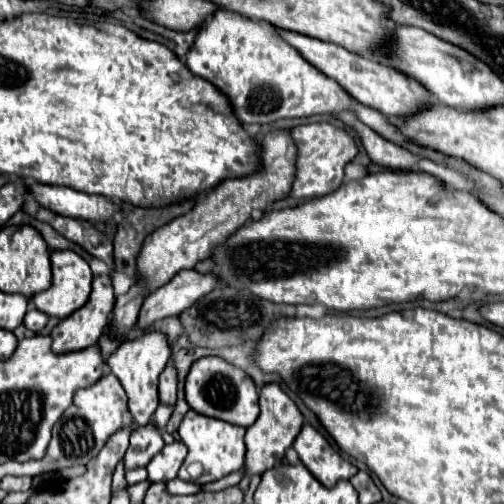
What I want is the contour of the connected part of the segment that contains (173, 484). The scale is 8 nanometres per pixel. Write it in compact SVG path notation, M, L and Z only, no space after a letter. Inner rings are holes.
M178 478L170 480L166 484L166 488L168 488L170 494L194 494L194 492L202 490L200 484L196 484L196 482L184 482L184 480L178 480Z

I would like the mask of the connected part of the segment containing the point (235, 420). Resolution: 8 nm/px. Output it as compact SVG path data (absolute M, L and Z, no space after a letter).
M206 356L192 364L190 374L186 378L186 400L192 410L198 414L218 418L236 426L252 426L260 414L258 408L258 388L254 380L238 366L218 358L218 356Z

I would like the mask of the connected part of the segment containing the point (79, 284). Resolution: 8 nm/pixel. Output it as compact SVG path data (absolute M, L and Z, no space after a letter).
M56 250L52 252L52 286L44 292L38 292L32 298L32 304L36 306L36 310L48 314L48 316L56 316L56 318L66 318L70 316L74 310L82 308L92 292L92 270L88 266L88 262L78 256L72 250Z

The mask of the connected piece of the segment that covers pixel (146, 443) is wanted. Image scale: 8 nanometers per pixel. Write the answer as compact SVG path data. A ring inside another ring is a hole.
M148 422L146 426L140 426L130 436L130 448L124 456L126 468L142 468L146 466L154 454L158 454L164 446L164 440L160 436L160 430L154 426L154 422Z

